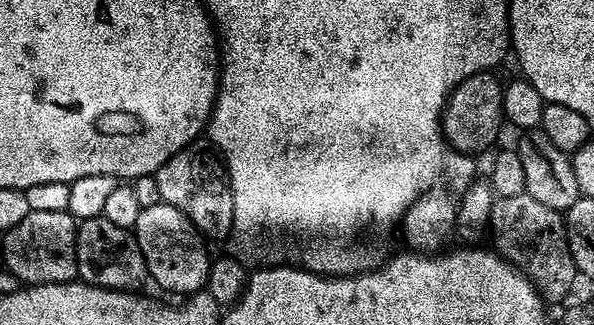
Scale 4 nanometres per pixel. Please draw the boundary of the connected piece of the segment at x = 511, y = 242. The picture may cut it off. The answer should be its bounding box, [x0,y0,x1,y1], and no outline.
[488,193,578,301]

